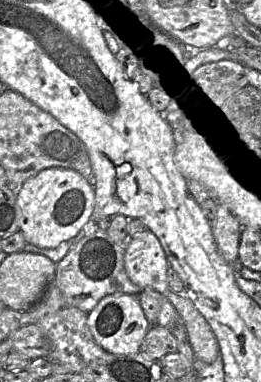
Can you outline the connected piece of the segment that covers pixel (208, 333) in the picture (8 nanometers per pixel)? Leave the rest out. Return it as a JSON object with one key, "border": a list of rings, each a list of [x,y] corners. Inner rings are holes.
{"border":[[[163,293],[176,308],[197,359],[212,363],[220,355],[217,338],[205,317],[184,293]]]}

